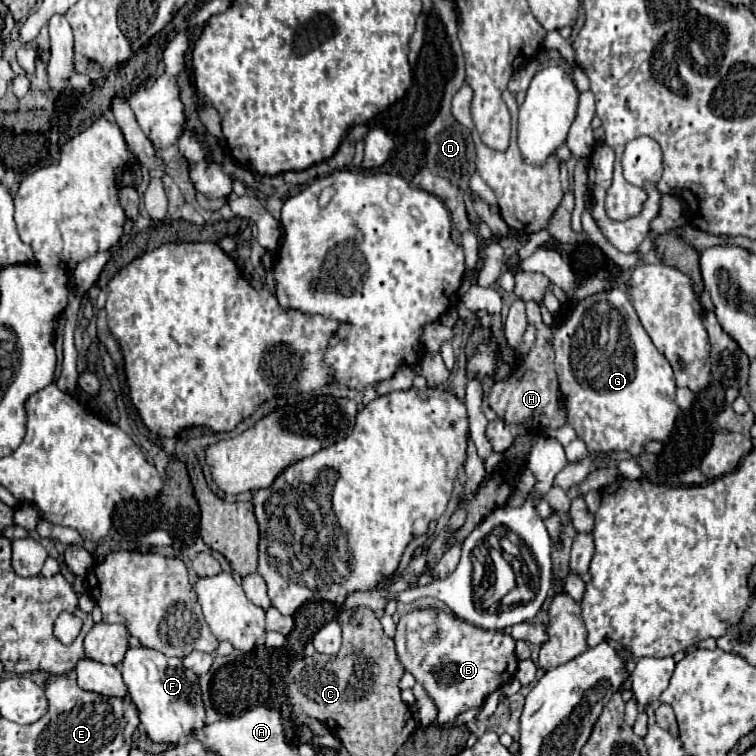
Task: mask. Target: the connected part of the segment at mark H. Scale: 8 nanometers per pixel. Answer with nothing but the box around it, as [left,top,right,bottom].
[490,301,566,429]

